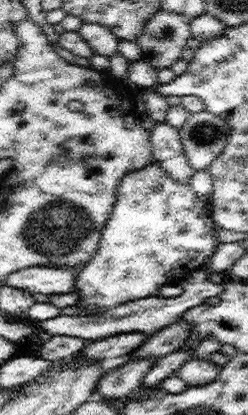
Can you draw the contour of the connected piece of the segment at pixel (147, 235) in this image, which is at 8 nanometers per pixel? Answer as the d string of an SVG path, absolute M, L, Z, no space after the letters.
M156 162L151 166L145 167L142 171L138 171L130 176L124 178L119 188L118 205L112 212L112 217L104 230L103 241L100 246L100 251L96 257L88 262L85 267L80 268L80 275L78 277L78 288L80 288L81 301L78 305L81 309L95 310L96 313L108 312L118 306L136 301L137 299L144 299L152 296L160 296L162 287L166 284L180 283L192 273L198 270L208 269L212 257L220 249L221 243L218 240L219 228L214 219L213 207L210 200L199 195L191 185L185 185L184 182L176 180L174 176L162 164Z

